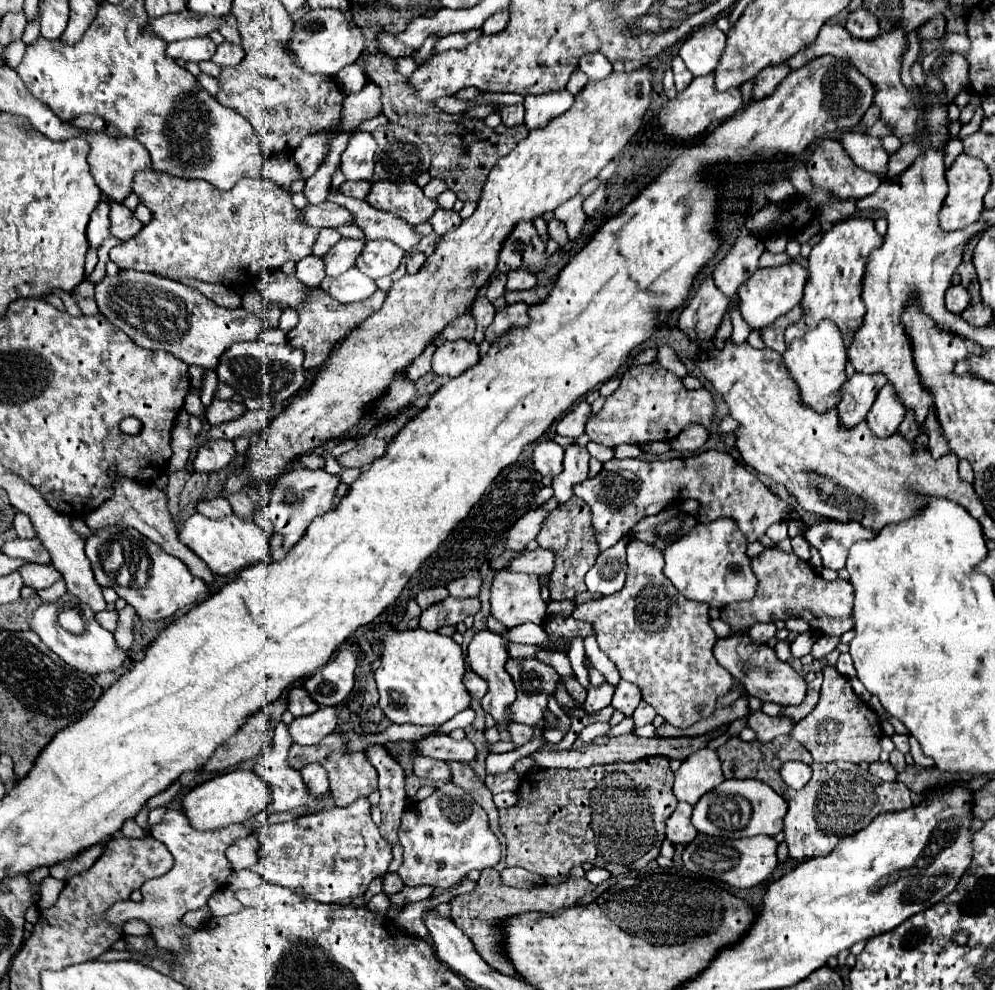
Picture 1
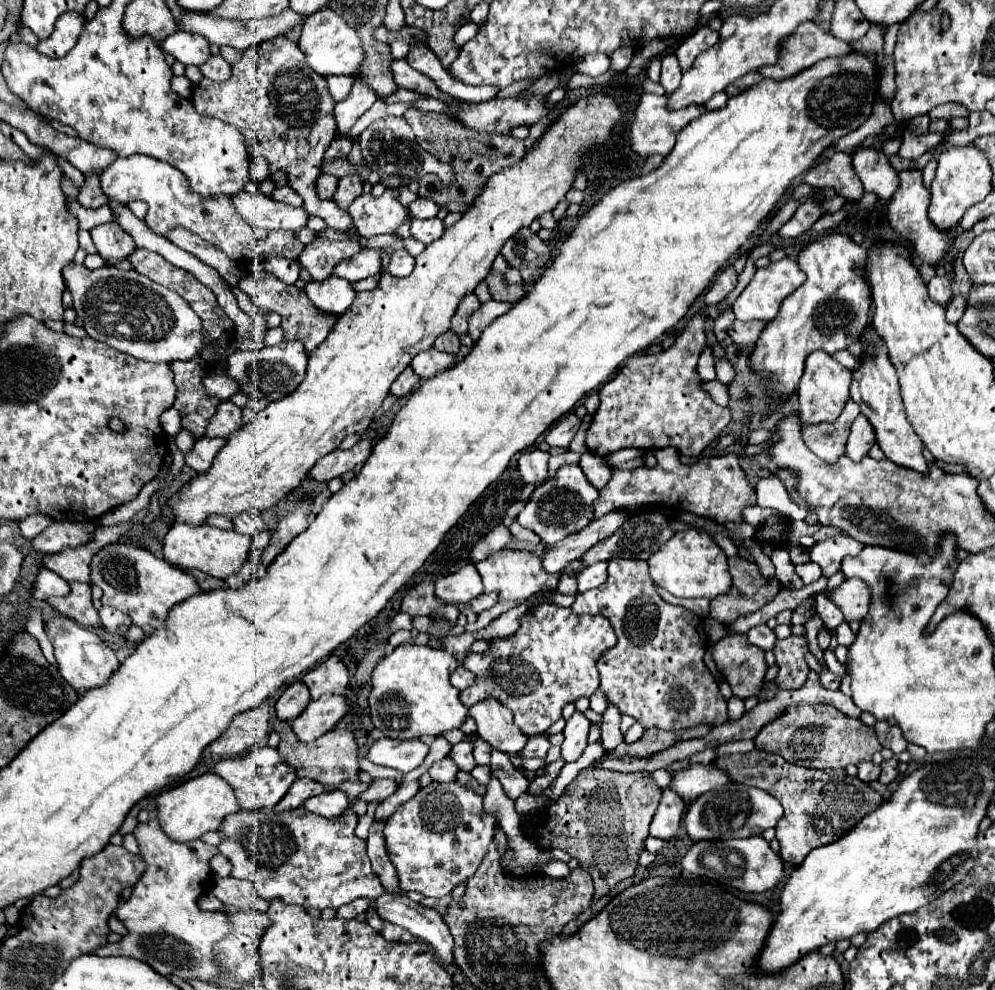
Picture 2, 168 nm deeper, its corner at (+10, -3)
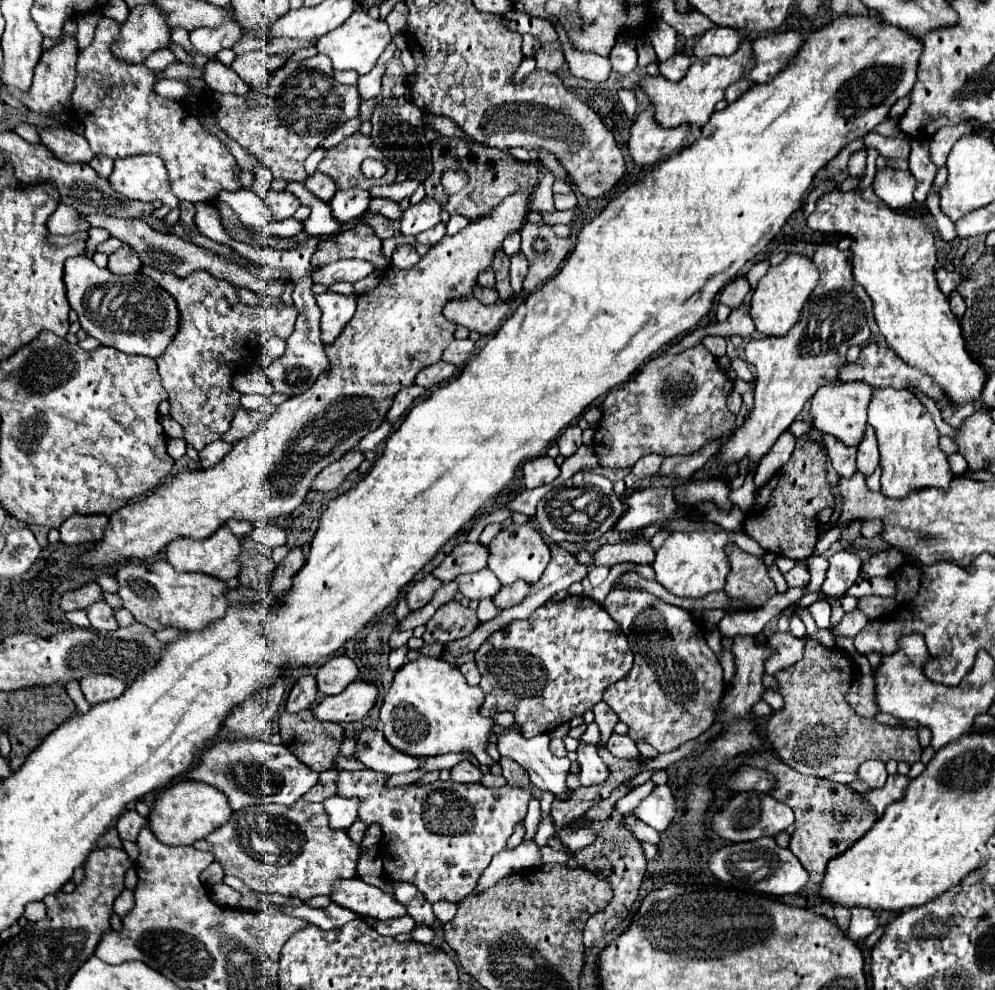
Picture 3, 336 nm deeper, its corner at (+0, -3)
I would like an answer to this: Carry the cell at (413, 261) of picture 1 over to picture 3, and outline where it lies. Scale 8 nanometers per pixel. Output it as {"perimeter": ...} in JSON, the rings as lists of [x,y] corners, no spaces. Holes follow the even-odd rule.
{"perimeter":[[[398,245],[392,255],[392,263],[398,269],[412,269],[418,265],[418,261],[420,261],[420,255],[412,245]]]}

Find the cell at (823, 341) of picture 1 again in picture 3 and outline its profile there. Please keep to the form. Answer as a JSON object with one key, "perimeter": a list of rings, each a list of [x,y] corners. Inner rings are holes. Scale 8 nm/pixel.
{"perimeter":[[[834,381],[830,385],[822,385],[818,387],[818,391],[814,393],[810,405],[810,417],[812,423],[818,431],[828,433],[838,437],[842,443],[846,445],[858,445],[864,437],[864,429],[866,429],[866,407],[872,395],[872,387],[866,385],[864,381]]]}

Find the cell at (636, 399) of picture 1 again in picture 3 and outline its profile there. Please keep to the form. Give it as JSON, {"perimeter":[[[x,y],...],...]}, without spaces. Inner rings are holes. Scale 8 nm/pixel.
{"perimeter":[[[700,343],[678,355],[660,355],[650,359],[626,385],[612,389],[602,407],[604,415],[594,431],[594,451],[602,467],[632,467],[642,455],[692,455],[708,443],[718,443],[736,427],[736,415],[726,407],[726,397],[734,383],[716,367],[716,357]]]}

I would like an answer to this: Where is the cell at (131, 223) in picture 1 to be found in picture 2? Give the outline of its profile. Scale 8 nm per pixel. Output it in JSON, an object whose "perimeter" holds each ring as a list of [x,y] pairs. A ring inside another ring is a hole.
{"perimeter":[[[118,223],[98,225],[90,231],[90,235],[92,235],[92,241],[98,249],[98,255],[108,263],[128,259],[136,249],[132,237],[126,231],[122,231]]]}

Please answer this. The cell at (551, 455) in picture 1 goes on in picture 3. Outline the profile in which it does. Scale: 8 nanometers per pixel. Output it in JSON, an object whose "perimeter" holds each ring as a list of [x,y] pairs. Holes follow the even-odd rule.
{"perimeter":[[[540,455],[540,457],[528,459],[524,463],[524,483],[526,483],[526,489],[536,489],[540,485],[552,483],[558,475],[560,475],[560,467],[548,455]]]}

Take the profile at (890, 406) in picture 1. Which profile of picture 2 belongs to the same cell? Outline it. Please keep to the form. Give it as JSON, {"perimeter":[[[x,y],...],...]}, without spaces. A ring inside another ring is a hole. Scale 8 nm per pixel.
{"perimeter":[[[858,415],[856,421],[852,423],[852,429],[850,429],[846,455],[852,461],[860,461],[864,455],[868,455],[868,451],[874,443],[876,443],[876,435],[874,435],[872,425],[868,423],[868,419],[864,415]]]}

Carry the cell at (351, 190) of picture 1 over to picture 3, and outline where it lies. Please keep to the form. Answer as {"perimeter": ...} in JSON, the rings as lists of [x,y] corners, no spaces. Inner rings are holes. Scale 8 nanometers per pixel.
{"perimeter":[[[316,171],[312,177],[306,179],[306,187],[322,201],[330,201],[336,193],[336,181],[320,171]]]}

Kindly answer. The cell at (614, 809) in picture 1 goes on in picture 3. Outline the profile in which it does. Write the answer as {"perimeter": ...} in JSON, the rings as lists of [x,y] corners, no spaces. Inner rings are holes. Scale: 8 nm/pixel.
{"perimeter":[[[614,811],[610,815],[610,819],[606,819],[606,821],[588,821],[586,817],[578,817],[578,819],[574,819],[570,823],[576,829],[594,829],[596,831],[596,841],[592,845],[574,851],[574,859],[580,865],[592,863],[594,859],[608,859],[612,863],[612,873],[606,875],[606,881],[612,887],[612,899],[608,901],[608,905],[602,911],[594,913],[588,919],[586,929],[584,929],[584,945],[586,945],[586,949],[590,949],[596,939],[600,939],[606,931],[614,929],[626,917],[622,913],[626,913],[634,905],[634,901],[638,897],[638,889],[640,889],[644,873],[646,873],[646,855],[644,855],[642,843],[632,835],[632,831],[622,823],[622,819],[624,819],[624,815]]]}

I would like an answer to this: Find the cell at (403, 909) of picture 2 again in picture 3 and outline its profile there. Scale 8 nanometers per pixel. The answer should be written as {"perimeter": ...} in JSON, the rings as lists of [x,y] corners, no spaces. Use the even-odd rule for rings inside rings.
{"perimeter":[[[350,879],[350,881],[338,881],[334,885],[334,893],[330,895],[334,903],[352,909],[358,915],[368,915],[380,921],[398,919],[408,915],[406,907],[394,899],[394,895],[384,893],[382,889],[364,883],[362,879]]]}

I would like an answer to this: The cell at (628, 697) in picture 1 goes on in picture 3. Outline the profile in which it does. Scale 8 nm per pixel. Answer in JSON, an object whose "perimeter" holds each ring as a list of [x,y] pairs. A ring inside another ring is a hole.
{"perimeter":[[[612,733],[612,737],[610,737],[606,747],[610,749],[610,753],[614,757],[620,757],[620,759],[628,759],[628,757],[638,757],[640,755],[638,749],[636,749],[636,743],[630,737],[618,735],[618,733]]]}

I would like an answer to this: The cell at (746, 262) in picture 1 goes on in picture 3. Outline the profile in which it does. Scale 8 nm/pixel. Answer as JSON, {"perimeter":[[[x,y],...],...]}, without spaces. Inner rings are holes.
{"perimeter":[[[738,275],[738,277],[734,277],[724,289],[722,289],[722,293],[720,293],[720,303],[724,303],[724,305],[728,305],[728,307],[740,307],[740,303],[742,303],[742,299],[744,299],[744,295],[750,291],[750,283],[748,283],[748,279],[744,277],[744,275]]]}

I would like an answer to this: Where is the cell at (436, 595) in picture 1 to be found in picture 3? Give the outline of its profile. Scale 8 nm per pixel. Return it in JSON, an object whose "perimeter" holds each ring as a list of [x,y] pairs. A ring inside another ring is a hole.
{"perimeter":[[[426,575],[422,581],[418,581],[416,585],[412,585],[408,589],[408,593],[406,593],[408,607],[412,611],[416,611],[416,609],[422,609],[424,605],[428,605],[440,585],[442,585],[442,581],[438,581],[434,575]]]}

